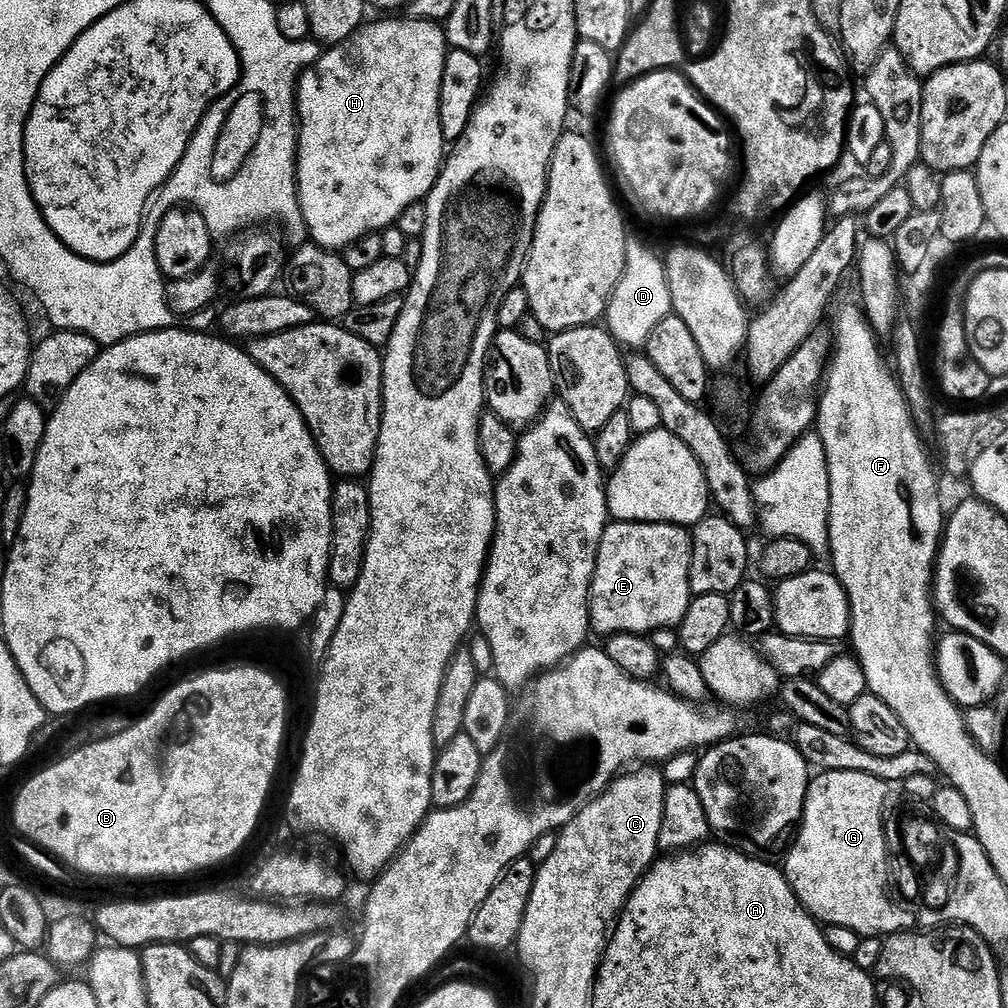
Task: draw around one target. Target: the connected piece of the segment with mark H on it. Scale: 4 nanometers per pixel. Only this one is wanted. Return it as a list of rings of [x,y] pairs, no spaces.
[[[380,20],[377,24],[365,23],[349,40],[331,45],[320,59],[299,77],[296,94],[298,109],[298,139],[296,141],[296,182],[302,224],[308,227],[311,243],[329,250],[343,250],[350,242],[371,232],[383,233],[397,223],[400,215],[412,204],[421,203],[436,184],[440,169],[446,159],[446,141],[440,121],[440,91],[442,70],[450,51],[445,29],[428,20]]]

